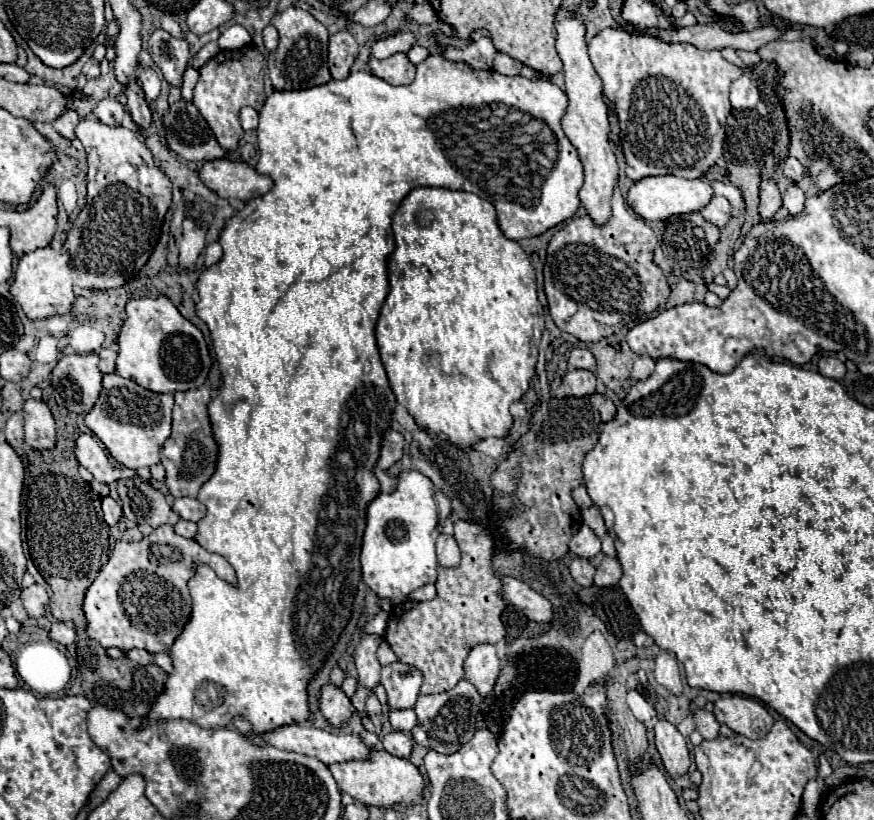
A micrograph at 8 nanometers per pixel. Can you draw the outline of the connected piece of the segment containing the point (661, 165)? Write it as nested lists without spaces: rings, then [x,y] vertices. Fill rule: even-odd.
[[[606,28],[600,34],[596,34],[590,44],[590,60],[598,72],[598,76],[604,82],[604,96],[614,104],[614,110],[618,114],[620,120],[620,138],[622,138],[622,148],[624,148],[624,156],[626,156],[626,174],[638,182],[642,178],[648,176],[660,176],[660,174],[674,174],[674,176],[682,176],[682,178],[700,178],[710,166],[716,164],[718,158],[722,158],[722,146],[724,146],[724,126],[726,126],[726,118],[730,114],[730,100],[728,100],[728,90],[730,90],[730,82],[736,80],[742,70],[736,68],[734,64],[726,62],[720,54],[720,50],[698,50],[690,44],[666,44],[660,38],[654,36],[644,36],[644,34],[630,34],[626,30],[614,30],[614,28]]]

